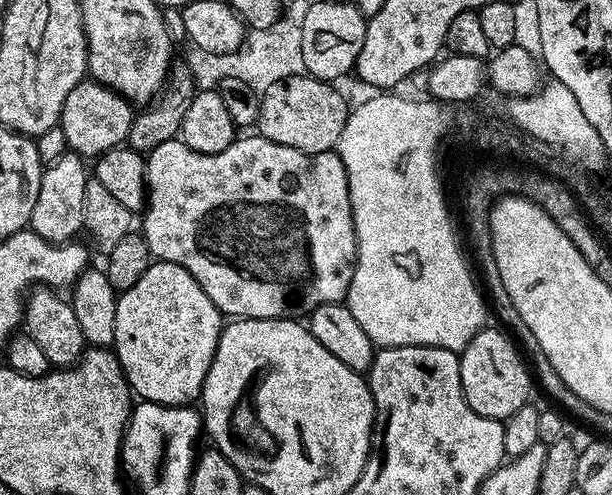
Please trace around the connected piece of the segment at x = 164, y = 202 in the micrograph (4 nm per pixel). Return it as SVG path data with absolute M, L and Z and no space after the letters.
M251 135L240 136L232 145L225 147L225 151L217 155L201 155L178 139L162 142L156 149L146 154L147 199L141 213L143 216L141 236L145 239L152 258L155 261L172 261L185 267L185 271L189 271L189 275L193 275L193 279L201 283L201 291L205 291L205 295L213 299L220 313L231 319L240 317L299 319L304 315L310 315L325 303L343 301L349 291L349 283L353 279L357 243L351 245L351 237L319 237L319 229L315 229L315 213L319 213L319 209L311 209L311 193L315 193L315 173L319 173L319 165L311 165L311 159L315 154L302 153L293 147L273 143L258 135L247 136Z

